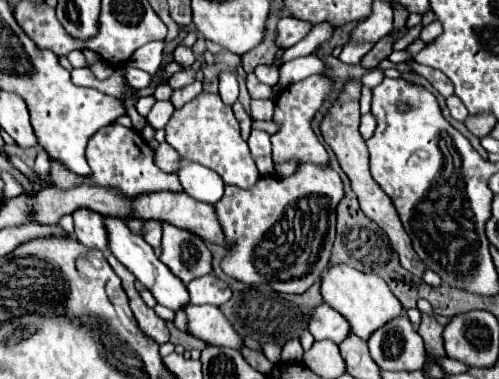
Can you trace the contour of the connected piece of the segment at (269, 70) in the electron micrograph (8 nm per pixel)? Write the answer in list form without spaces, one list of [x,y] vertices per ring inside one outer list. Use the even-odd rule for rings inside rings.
[[[259,65],[257,69],[255,69],[255,75],[257,75],[257,79],[261,81],[261,83],[265,83],[265,85],[277,85],[277,81],[279,81],[279,67],[275,67],[275,65]]]

